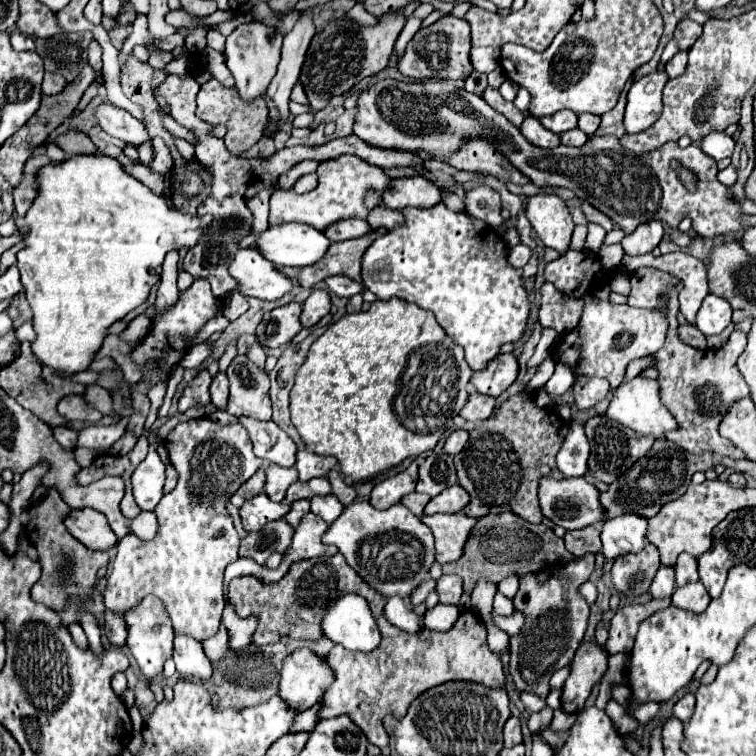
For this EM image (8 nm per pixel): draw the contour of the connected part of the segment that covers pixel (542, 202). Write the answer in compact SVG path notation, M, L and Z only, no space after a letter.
M538 193L526 201L526 219L546 247L566 251L574 231L568 207L558 195Z

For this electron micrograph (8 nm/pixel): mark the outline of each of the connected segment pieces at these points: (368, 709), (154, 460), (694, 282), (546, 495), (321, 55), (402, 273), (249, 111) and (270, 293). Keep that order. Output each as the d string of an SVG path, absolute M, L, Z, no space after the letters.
M462 613L448 633L436 633L420 629L418 633L404 633L390 625L386 617L376 619L382 633L380 647L370 653L350 653L346 649L332 647L324 657L332 667L336 679L328 687L328 693L320 699L318 721L328 717L348 715L354 725L368 735L368 741L380 749L386 749L388 735L382 727L384 715L404 717L410 703L430 687L448 681L474 681L486 687L504 685L504 669L500 657L486 645L484 621L474 613Z
M150 433L150 451L148 457L136 467L134 475L132 475L132 487L134 487L134 499L138 503L138 507L142 511L152 511L156 507L156 503L160 501L162 487L164 487L164 479L166 479L166 465L162 463L162 459L156 453L156 447L160 445L160 441L156 439L154 433Z
M668 253L654 257L650 255L640 255L640 257L630 257L624 255L624 259L618 265L622 271L636 271L640 267L658 267L682 281L682 291L678 293L680 301L680 313L686 317L688 325L696 323L696 313L708 295L708 279L706 279L706 265L688 255L688 253Z
M542 477L538 487L538 503L542 515L550 519L554 525L560 525L564 529L582 529L604 519L604 511L598 501L598 489L592 483L588 483L584 477L560 479L560 481L552 477Z
M390 11L378 17L376 25L364 27L350 19L348 15L332 17L322 29L316 31L316 35L310 41L306 59L324 59L324 63L306 65L300 73L300 83L304 87L304 93L310 101L310 107L320 111L328 105L330 97L348 93L356 83L362 79L380 73L388 65L388 57L392 55L394 43L404 27L406 17L398 11Z
M444 203L440 205L434 205L434 207L428 207L428 209L420 209L420 207L408 207L408 209L402 209L402 215L404 215L404 223L398 225L396 229L390 229L386 231L384 235L380 235L366 251L364 251L364 257L362 257L362 283L368 291L372 291L376 295L376 299L382 299L382 301L388 301L392 297L398 297L398 299L404 299L408 303L414 303L418 305L420 309L424 311L432 311L434 317L438 319L440 327L446 331L446 335L464 349L464 357L466 357L466 363L470 365L470 368L474 371L483 370L486 365L496 357L499 353L500 347L504 343L516 343L518 339L522 339L522 335L526 333L528 329L528 319L530 319L530 301L528 301L528 293L522 285L522 269L514 269L510 267L508 263L508 245L506 241L500 237L500 233L496 233L494 227L490 227L488 223L468 215L468 213L456 213L456 211L450 211Z
M212 79L212 81L208 81L206 85L200 87L196 103L198 103L196 117L200 117L202 121L206 121L210 125L220 123L220 125L224 125L228 129L226 131L226 147L234 155L242 155L248 147L252 147L254 143L258 143L258 139L262 137L264 127L268 123L268 107L266 107L266 103L264 103L262 97L258 97L256 101L244 101L236 93L234 87L228 89L228 87L224 87L216 79Z
M256 249L238 251L228 265L228 273L230 277L236 277L242 295L266 301L280 299L294 285L286 275L276 271L276 267L266 261Z

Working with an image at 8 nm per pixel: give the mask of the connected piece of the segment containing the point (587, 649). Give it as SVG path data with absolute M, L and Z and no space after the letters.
M582 643L570 665L570 675L562 687L562 711L580 713L592 687L604 677L608 653L596 643Z

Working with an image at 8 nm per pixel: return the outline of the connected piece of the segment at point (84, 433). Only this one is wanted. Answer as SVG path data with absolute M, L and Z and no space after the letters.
M124 417L116 425L92 425L92 427L86 427L82 431L78 431L76 447L92 447L96 451L112 447L114 441L124 433L128 419L128 417Z

